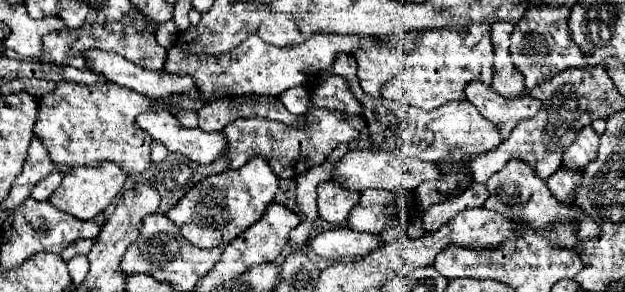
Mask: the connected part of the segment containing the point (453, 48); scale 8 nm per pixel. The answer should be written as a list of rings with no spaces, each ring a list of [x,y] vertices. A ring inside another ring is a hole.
[[[471,24],[467,28],[425,30],[415,50],[403,58],[399,72],[383,86],[381,96],[387,100],[403,100],[421,110],[433,110],[451,100],[465,100],[465,86],[473,80],[491,84],[493,44],[489,40],[489,24]]]

